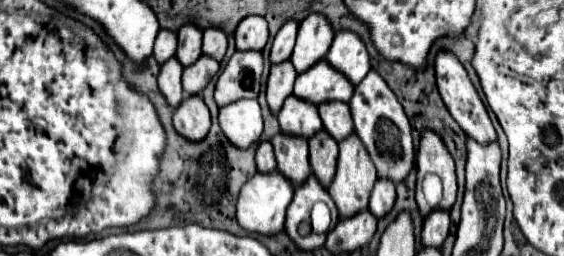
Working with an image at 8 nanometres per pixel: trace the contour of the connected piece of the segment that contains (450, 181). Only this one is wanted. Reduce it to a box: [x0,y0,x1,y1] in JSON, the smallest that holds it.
[416,130,456,216]

